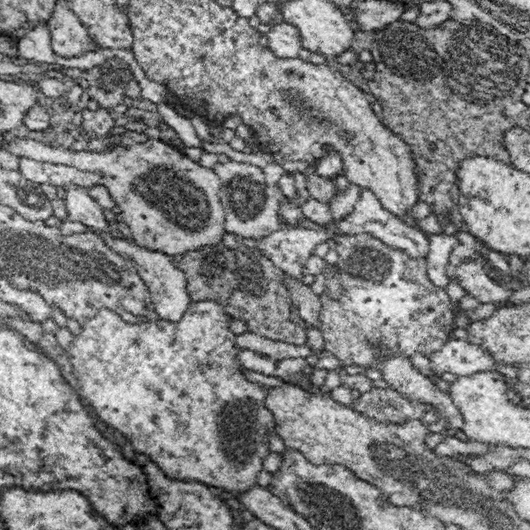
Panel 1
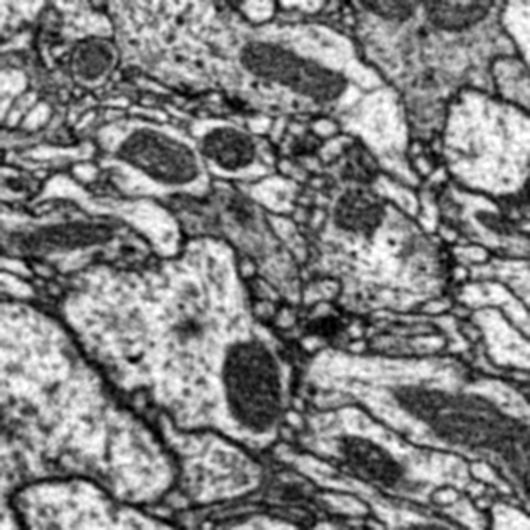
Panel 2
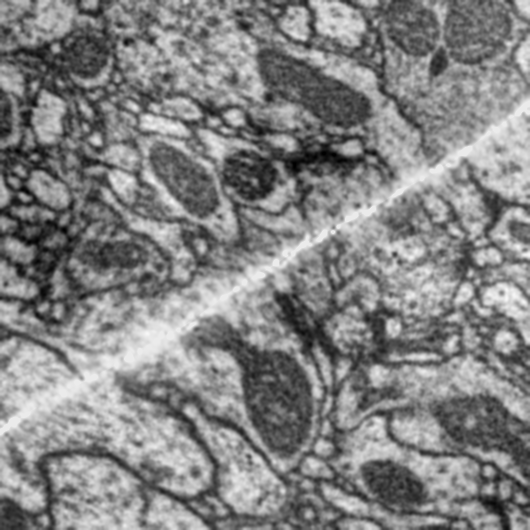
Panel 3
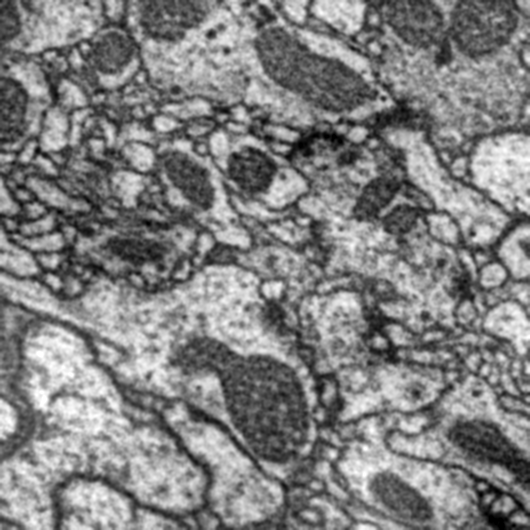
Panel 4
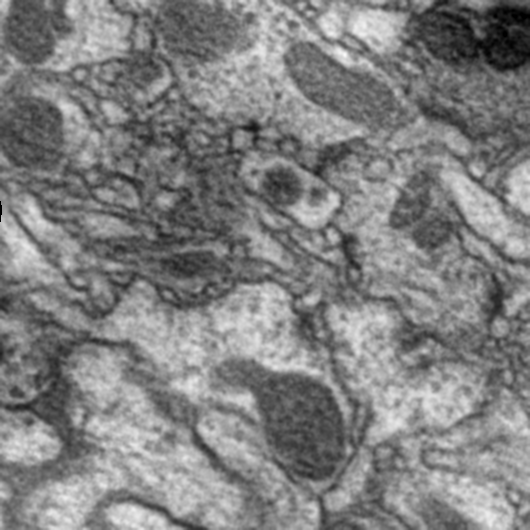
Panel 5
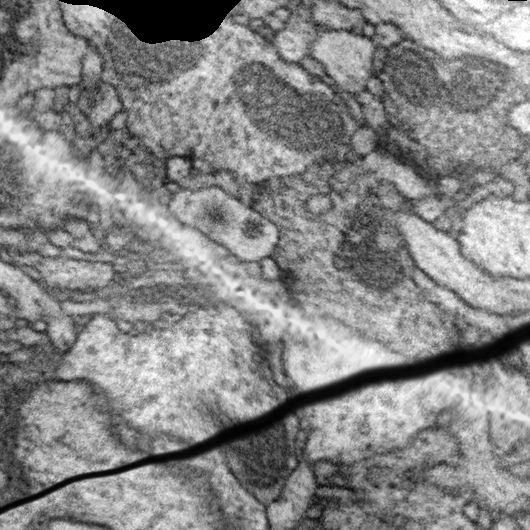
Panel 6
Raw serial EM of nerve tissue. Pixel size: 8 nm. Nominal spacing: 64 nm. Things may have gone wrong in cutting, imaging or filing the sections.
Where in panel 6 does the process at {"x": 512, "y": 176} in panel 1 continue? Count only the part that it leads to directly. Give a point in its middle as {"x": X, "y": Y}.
{"x": 502, "y": 237}

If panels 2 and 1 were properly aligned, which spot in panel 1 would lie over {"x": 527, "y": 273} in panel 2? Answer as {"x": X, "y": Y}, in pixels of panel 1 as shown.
{"x": 525, "y": 342}

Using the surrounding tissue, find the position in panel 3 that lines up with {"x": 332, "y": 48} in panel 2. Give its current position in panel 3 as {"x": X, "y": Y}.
{"x": 359, "y": 79}

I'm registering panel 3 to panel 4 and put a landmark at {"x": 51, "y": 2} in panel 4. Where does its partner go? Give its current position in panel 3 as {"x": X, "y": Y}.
{"x": 23, "y": 3}

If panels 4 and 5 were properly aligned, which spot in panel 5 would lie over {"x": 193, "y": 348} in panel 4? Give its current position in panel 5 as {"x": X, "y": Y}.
{"x": 226, "y": 365}

